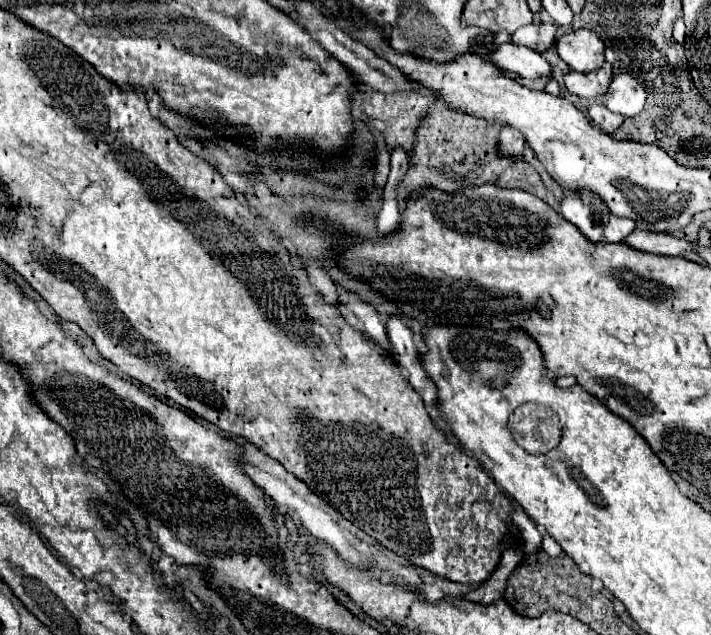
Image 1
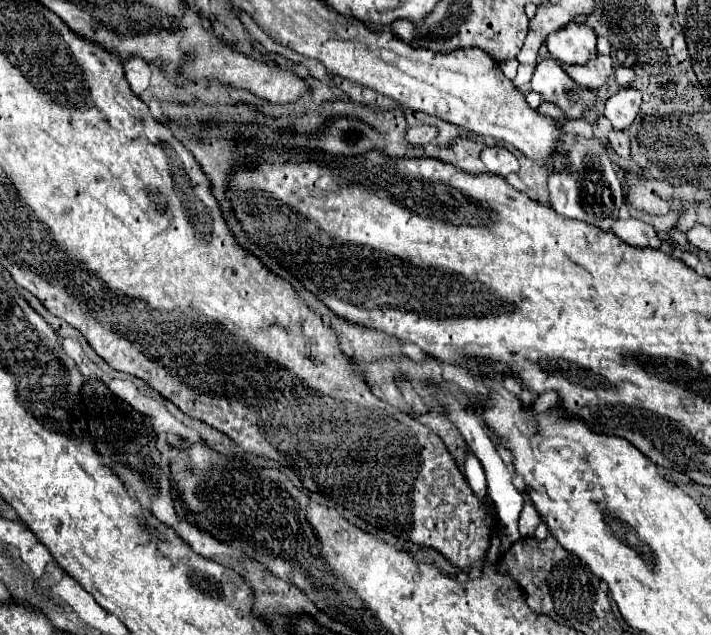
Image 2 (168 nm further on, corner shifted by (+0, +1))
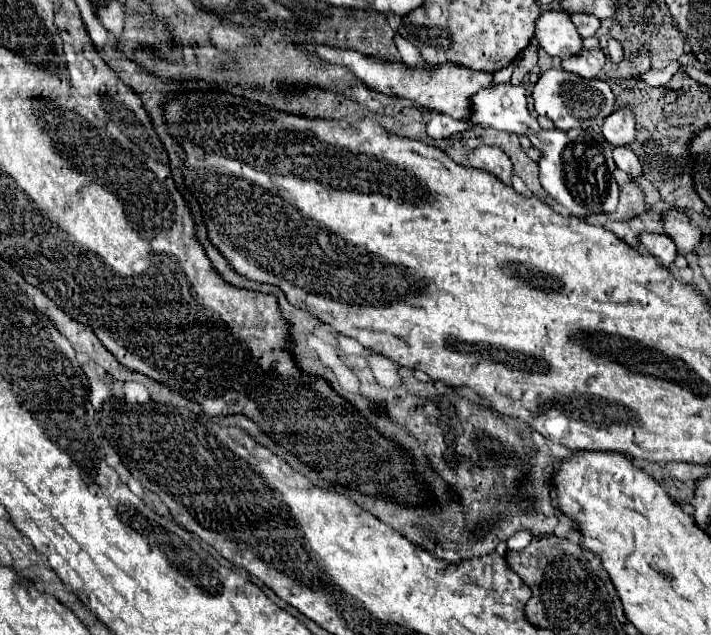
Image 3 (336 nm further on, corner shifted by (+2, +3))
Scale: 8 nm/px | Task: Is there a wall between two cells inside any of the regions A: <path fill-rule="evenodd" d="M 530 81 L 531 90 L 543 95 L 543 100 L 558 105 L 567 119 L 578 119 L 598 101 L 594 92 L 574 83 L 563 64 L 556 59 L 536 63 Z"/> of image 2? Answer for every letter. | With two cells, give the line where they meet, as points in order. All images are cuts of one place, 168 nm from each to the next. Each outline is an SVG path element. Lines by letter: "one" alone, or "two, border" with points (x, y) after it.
A: one

